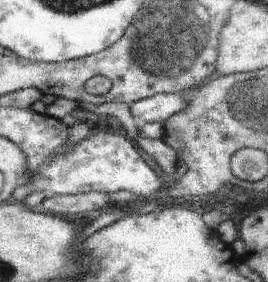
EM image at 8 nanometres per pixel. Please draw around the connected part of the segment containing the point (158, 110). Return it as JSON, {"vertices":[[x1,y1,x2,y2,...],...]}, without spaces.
{"vertices":[[161,92,155,94,151,98,143,98,142,100,133,102,130,106,132,117,140,122,165,123,173,114,184,110,188,106,188,94,166,94]]}

